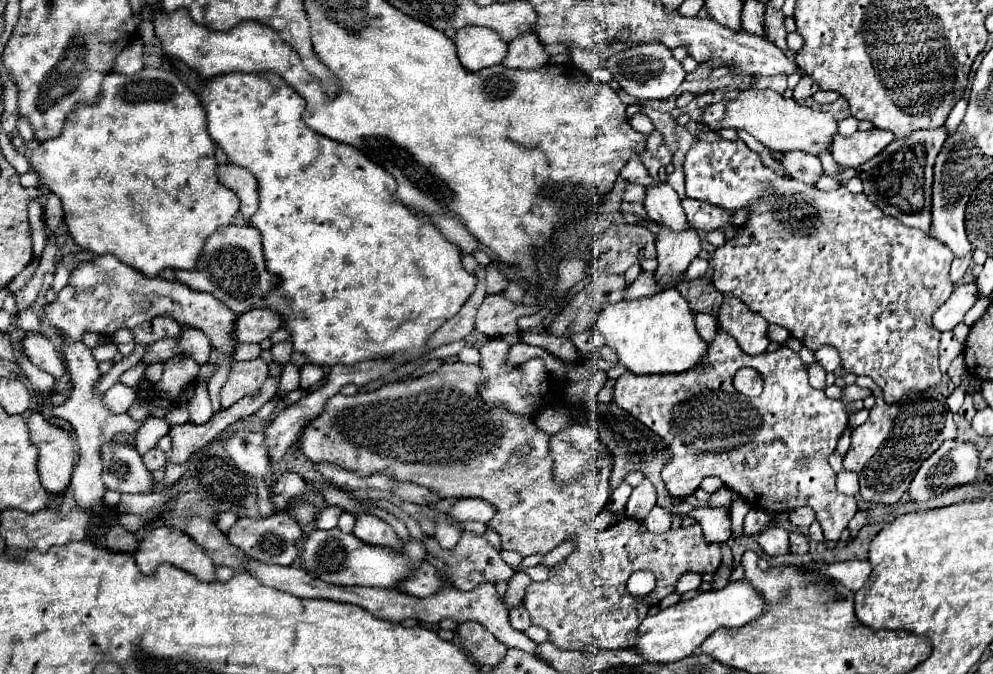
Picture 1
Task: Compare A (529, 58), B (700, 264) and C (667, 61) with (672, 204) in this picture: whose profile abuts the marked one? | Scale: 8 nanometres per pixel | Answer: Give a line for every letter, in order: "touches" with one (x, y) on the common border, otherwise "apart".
A: apart
B: apart
C: apart

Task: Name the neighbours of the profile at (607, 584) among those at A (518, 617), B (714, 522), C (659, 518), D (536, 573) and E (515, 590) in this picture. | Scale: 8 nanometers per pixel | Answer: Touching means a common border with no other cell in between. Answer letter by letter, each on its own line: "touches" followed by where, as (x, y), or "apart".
A: touches (528, 612)
B: touches (704, 535)
C: touches (651, 530)
D: touches (544, 580)
E: touches (524, 592)

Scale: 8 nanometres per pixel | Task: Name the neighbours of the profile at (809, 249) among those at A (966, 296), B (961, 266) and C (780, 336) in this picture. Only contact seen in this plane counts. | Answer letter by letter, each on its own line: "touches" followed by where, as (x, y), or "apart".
A: touches (938, 309)
B: touches (949, 273)
C: touches (781, 326)

